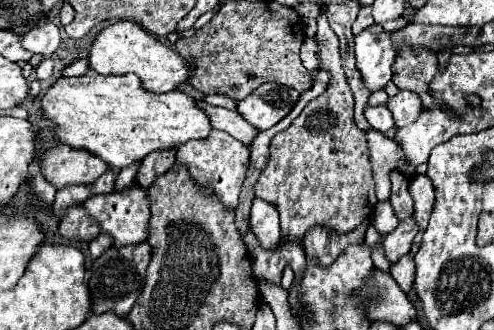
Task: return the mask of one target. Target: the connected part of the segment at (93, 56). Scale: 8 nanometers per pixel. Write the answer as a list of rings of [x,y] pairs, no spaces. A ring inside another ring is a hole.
[[[116,21],[104,27],[88,47],[88,65],[100,75],[136,73],[142,79],[142,87],[150,93],[174,91],[182,81],[188,79],[190,73],[190,61],[182,59],[176,51],[132,21]]]

